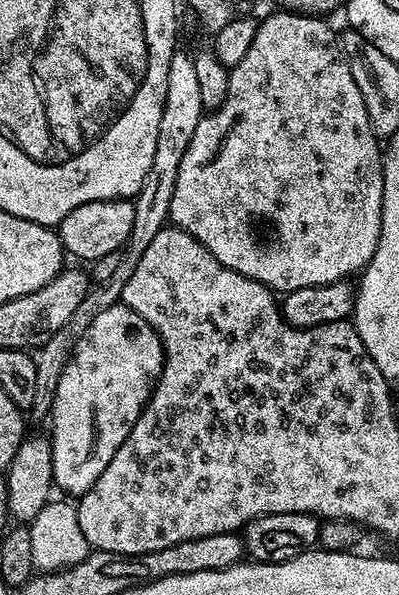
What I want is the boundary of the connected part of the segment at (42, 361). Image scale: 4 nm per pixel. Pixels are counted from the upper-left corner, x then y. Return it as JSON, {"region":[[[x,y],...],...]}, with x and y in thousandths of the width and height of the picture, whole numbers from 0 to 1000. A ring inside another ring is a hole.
{"region":[[[439,87],[429,94],[429,108],[419,114],[419,155],[409,175],[409,195],[398,200],[398,235],[388,235],[388,264],[378,284],[368,289],[358,316],[336,331],[338,371],[331,378],[328,397],[298,424],[301,437],[288,447],[286,462],[276,471],[236,479],[208,501],[206,509],[188,518],[168,546],[148,551],[103,582],[80,590],[88,605],[88,672],[68,686],[68,703],[75,711],[103,709],[125,701],[138,652],[158,618],[173,610],[173,597],[183,592],[183,578],[213,556],[241,529],[263,524],[268,518],[296,513],[306,487],[318,471],[328,471],[341,445],[358,434],[358,425],[396,390],[414,383],[424,368],[429,333],[439,323],[439,304],[446,301],[451,271],[479,242],[479,229],[489,229],[489,215],[499,215],[499,202],[514,197],[519,187],[499,155],[499,126],[489,121],[484,91]]]}

